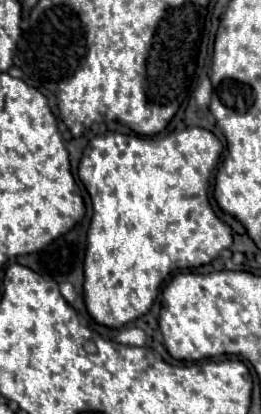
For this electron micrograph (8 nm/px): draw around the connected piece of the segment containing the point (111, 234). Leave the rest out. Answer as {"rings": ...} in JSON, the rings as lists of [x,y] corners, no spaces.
{"rings":[[[189,127],[169,135],[139,137],[107,131],[95,137],[83,151],[79,179],[93,201],[93,219],[87,231],[83,295],[91,317],[111,329],[119,329],[145,315],[161,283],[179,269],[191,269],[213,261],[225,247],[231,247],[231,227],[223,223],[209,203],[209,177],[223,145],[207,129]]]}

